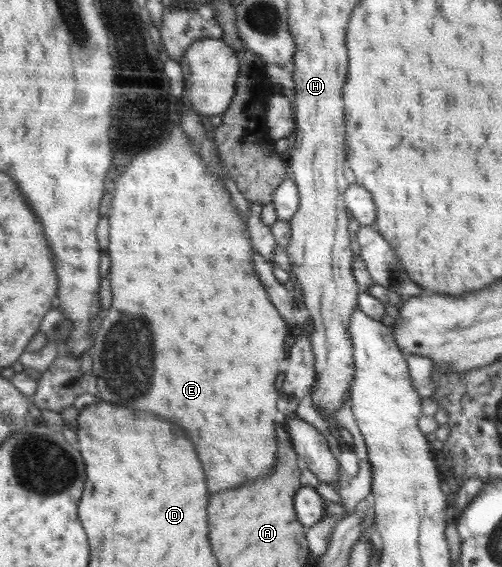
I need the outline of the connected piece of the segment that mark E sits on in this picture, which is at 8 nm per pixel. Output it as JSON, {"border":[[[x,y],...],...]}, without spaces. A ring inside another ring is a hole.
{"border":[[[174,127],[164,136],[164,140],[148,152],[138,154],[130,166],[124,170],[124,174],[118,178],[114,188],[114,200],[112,210],[108,214],[110,220],[110,234],[108,234],[108,254],[112,260],[110,268],[110,284],[112,284],[112,306],[108,308],[108,314],[100,322],[100,330],[92,338],[93,373],[98,376],[97,395],[104,402],[112,404],[124,404],[128,408],[156,414],[164,420],[182,426],[188,432],[188,438],[194,442],[198,458],[204,466],[208,492],[220,492],[228,488],[244,486],[246,482],[258,480],[268,476],[275,467],[276,462],[276,434],[274,434],[274,422],[282,414],[278,414],[278,392],[276,392],[276,378],[280,374],[278,366],[280,362],[286,364],[286,340],[284,336],[289,332],[287,322],[280,317],[277,308],[270,304],[268,294],[264,286],[260,284],[254,268],[252,268],[251,236],[247,229],[247,223],[238,215],[232,205],[229,192],[218,175],[208,171],[208,164],[200,158],[200,155],[191,145],[191,140],[182,132],[180,127]]]}

